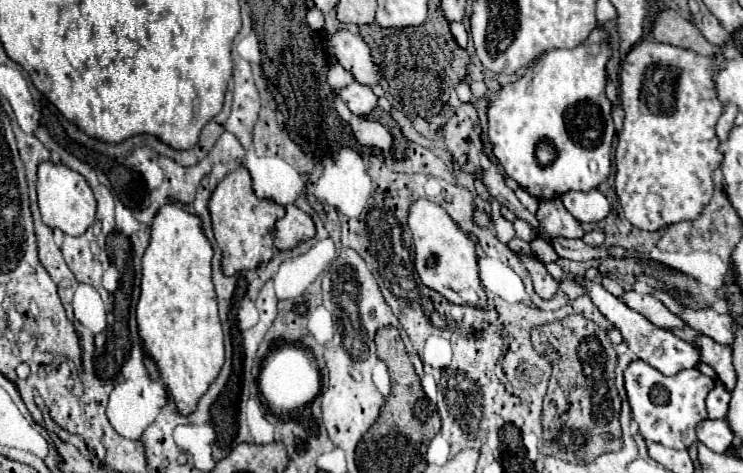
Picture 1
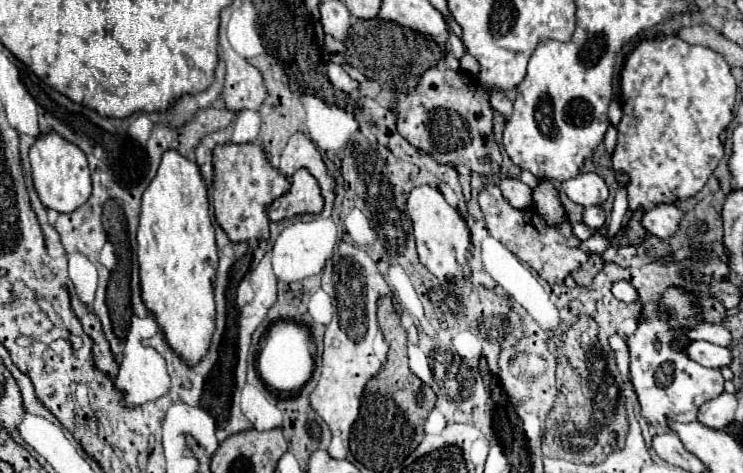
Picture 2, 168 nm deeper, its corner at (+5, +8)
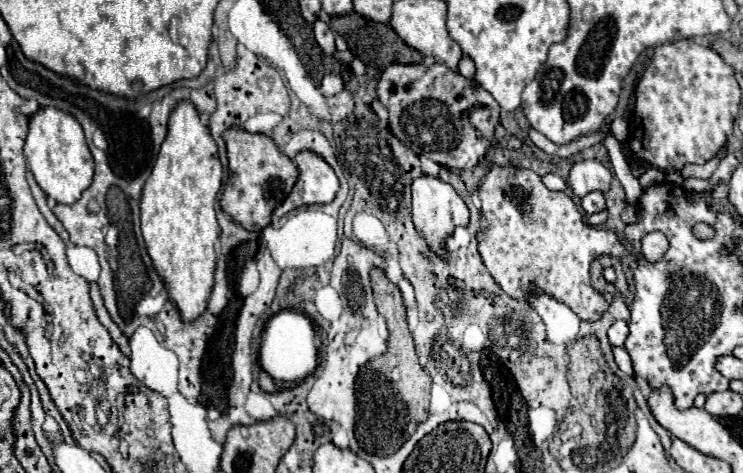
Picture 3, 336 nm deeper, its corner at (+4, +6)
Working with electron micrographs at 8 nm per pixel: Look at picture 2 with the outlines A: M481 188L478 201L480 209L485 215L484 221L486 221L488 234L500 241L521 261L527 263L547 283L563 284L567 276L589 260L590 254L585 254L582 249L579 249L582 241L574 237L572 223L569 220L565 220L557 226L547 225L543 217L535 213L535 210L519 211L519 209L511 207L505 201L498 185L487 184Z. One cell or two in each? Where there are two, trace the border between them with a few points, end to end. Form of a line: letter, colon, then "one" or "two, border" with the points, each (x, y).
A: one

